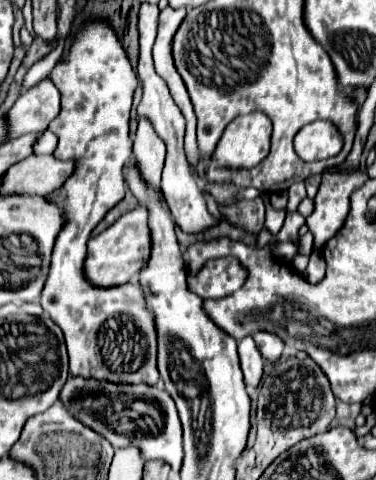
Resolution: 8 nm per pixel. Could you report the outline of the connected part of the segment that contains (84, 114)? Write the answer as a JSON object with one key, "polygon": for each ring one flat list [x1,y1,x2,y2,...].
{"polygon":[[105,22,85,24,69,50,69,56,55,66,49,74,61,92,61,112,49,124,49,130,57,134,59,146,55,156,59,160,75,158,77,166,73,176,63,184,63,188,51,192,47,200,57,202,65,210,65,226,55,242,51,272,41,292,41,306,51,316,51,320,63,330,67,352,69,352,69,372,71,376,95,378,115,384,149,384,155,386,159,380,157,372,157,336,153,314,145,308,145,298,141,296,139,282,127,282,121,288,99,288,85,278,85,256,87,240,91,230,103,220,103,216,123,200,127,186,124,177,135,163,132,158,133,142,129,140,129,112,133,102,133,92,137,88,135,72,125,56,125,50,115,36,113,28]]}

